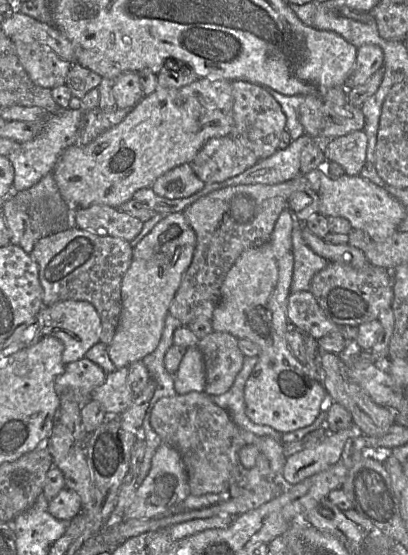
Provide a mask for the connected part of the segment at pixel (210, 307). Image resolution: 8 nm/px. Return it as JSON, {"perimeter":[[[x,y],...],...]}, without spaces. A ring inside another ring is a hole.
{"perimeter":[[[314,172],[308,175],[298,175],[292,180],[283,183],[250,184],[227,186],[208,193],[189,205],[182,213],[196,234],[196,247],[191,264],[183,275],[181,285],[169,307],[169,314],[174,316],[183,326],[187,326],[199,316],[211,319],[214,309],[221,297],[221,286],[226,274],[231,269],[243,251],[261,246],[267,242],[274,229],[280,213],[289,208],[290,198],[293,194],[307,191],[318,191],[318,183],[313,181]]]}

